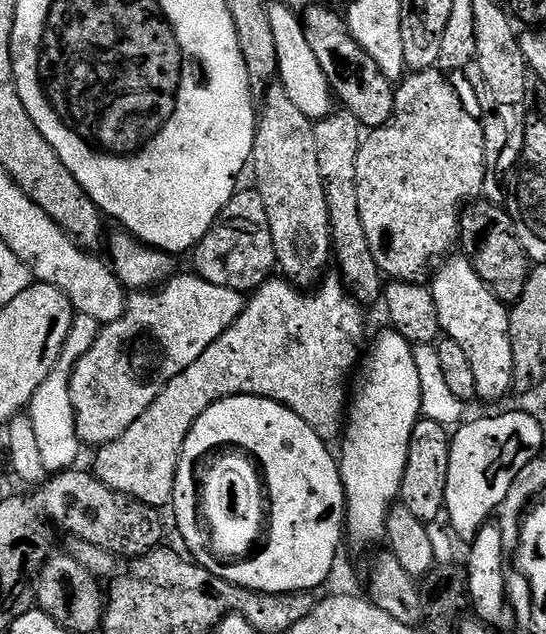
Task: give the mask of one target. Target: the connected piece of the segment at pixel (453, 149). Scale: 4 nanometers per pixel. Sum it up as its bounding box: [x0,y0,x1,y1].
[356,69,486,283]

